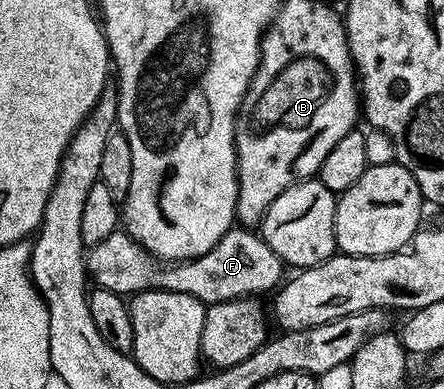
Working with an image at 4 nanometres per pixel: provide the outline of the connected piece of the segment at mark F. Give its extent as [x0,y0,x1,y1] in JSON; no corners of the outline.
[85,227,283,307]

